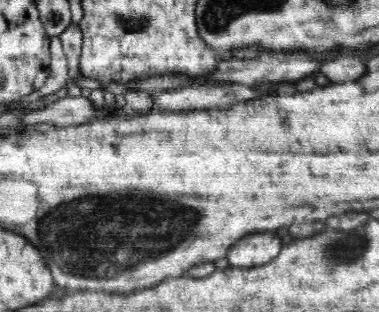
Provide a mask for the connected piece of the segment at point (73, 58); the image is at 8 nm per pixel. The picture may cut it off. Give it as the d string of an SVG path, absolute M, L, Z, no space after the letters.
M71 22L61 34L59 34L68 62L68 75L74 84L81 88L90 88L93 86L91 79L80 75L79 59L82 53L83 35L77 23Z

